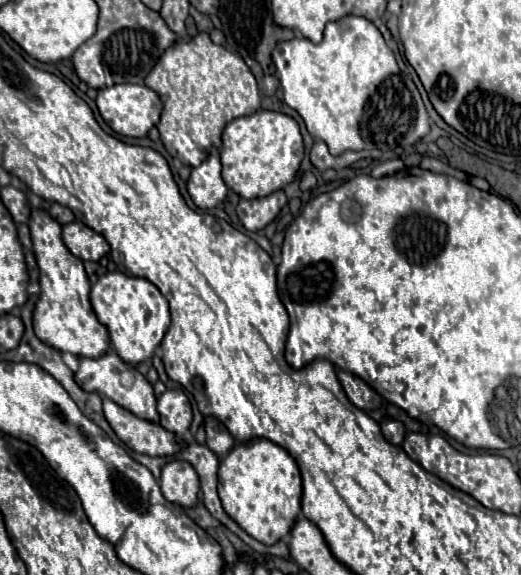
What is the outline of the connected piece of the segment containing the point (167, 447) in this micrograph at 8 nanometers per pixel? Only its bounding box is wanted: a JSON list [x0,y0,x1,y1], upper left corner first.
[103,398,185,456]

